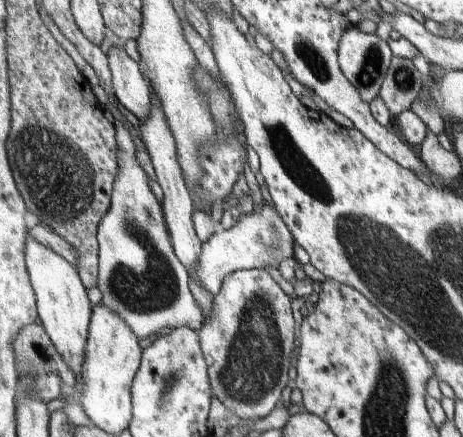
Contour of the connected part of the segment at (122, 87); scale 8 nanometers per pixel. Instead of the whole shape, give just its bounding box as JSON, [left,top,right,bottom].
[107,47,151,121]

